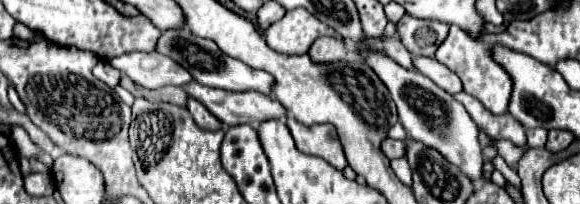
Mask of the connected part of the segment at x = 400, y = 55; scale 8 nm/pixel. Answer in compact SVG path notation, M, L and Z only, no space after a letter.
M394 43L394 51L385 51L389 58L397 60L403 68L413 70L413 56L406 50L402 43Z

